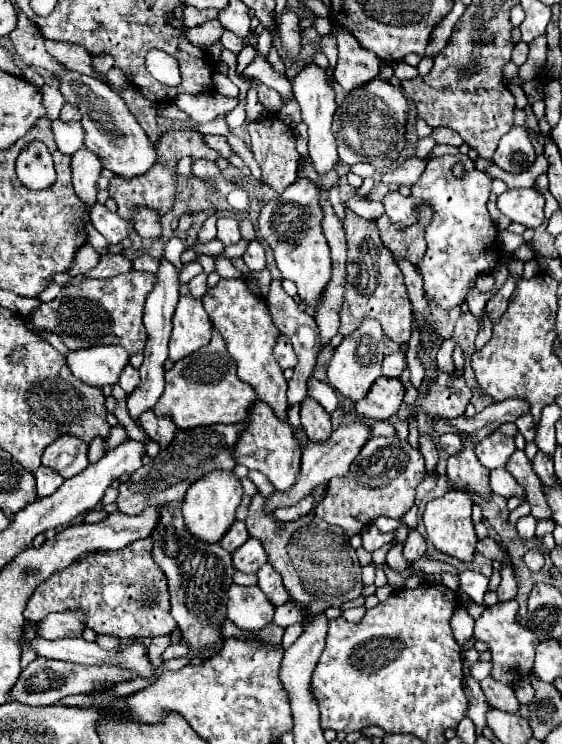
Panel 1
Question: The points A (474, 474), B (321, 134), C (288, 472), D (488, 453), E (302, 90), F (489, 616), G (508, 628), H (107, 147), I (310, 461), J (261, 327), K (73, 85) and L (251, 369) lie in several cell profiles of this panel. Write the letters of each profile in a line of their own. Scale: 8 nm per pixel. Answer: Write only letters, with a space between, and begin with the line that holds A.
A
B E
C
D
F G
H K
I
J L

